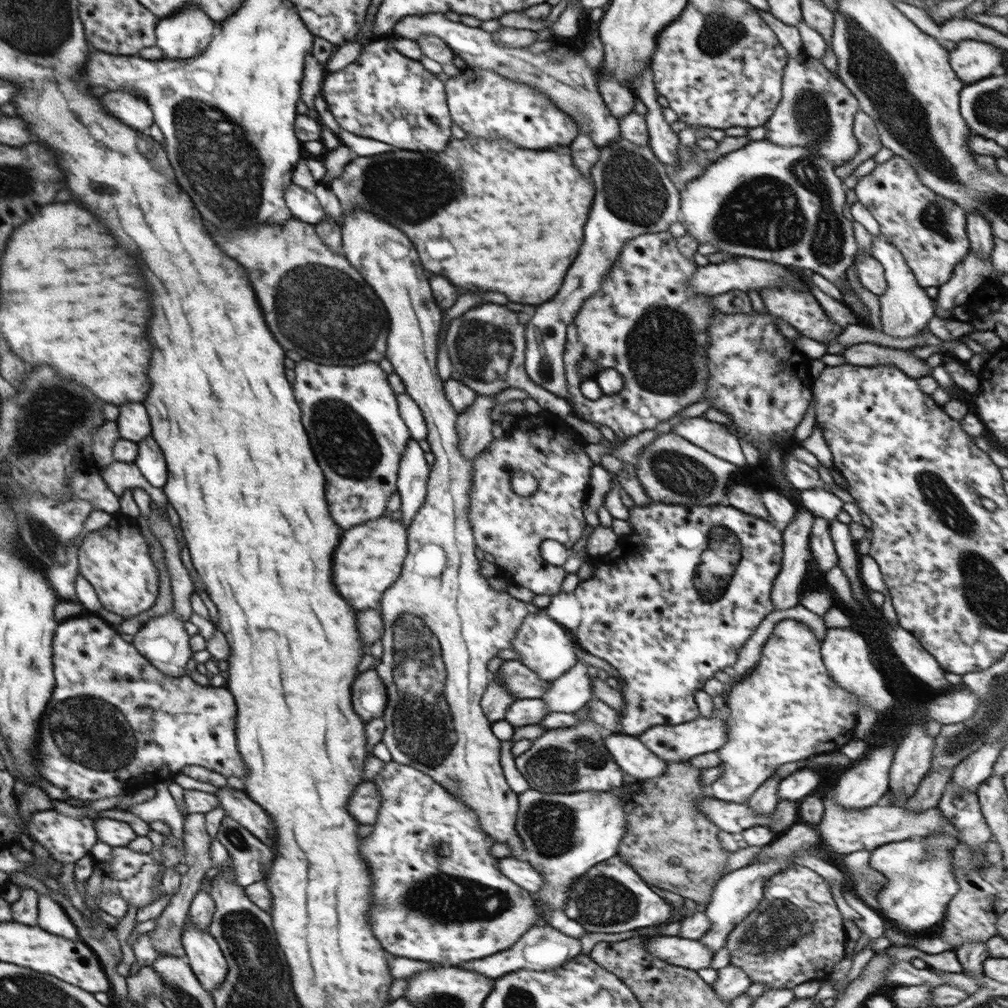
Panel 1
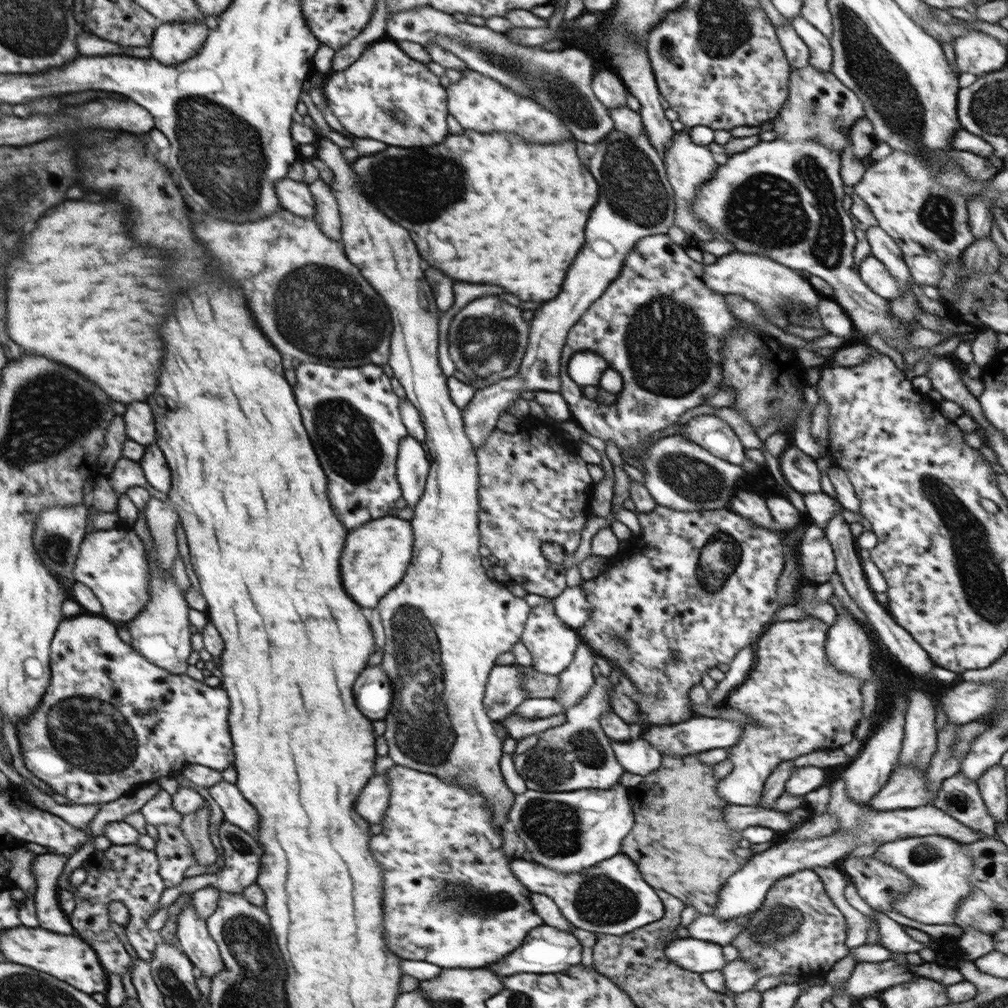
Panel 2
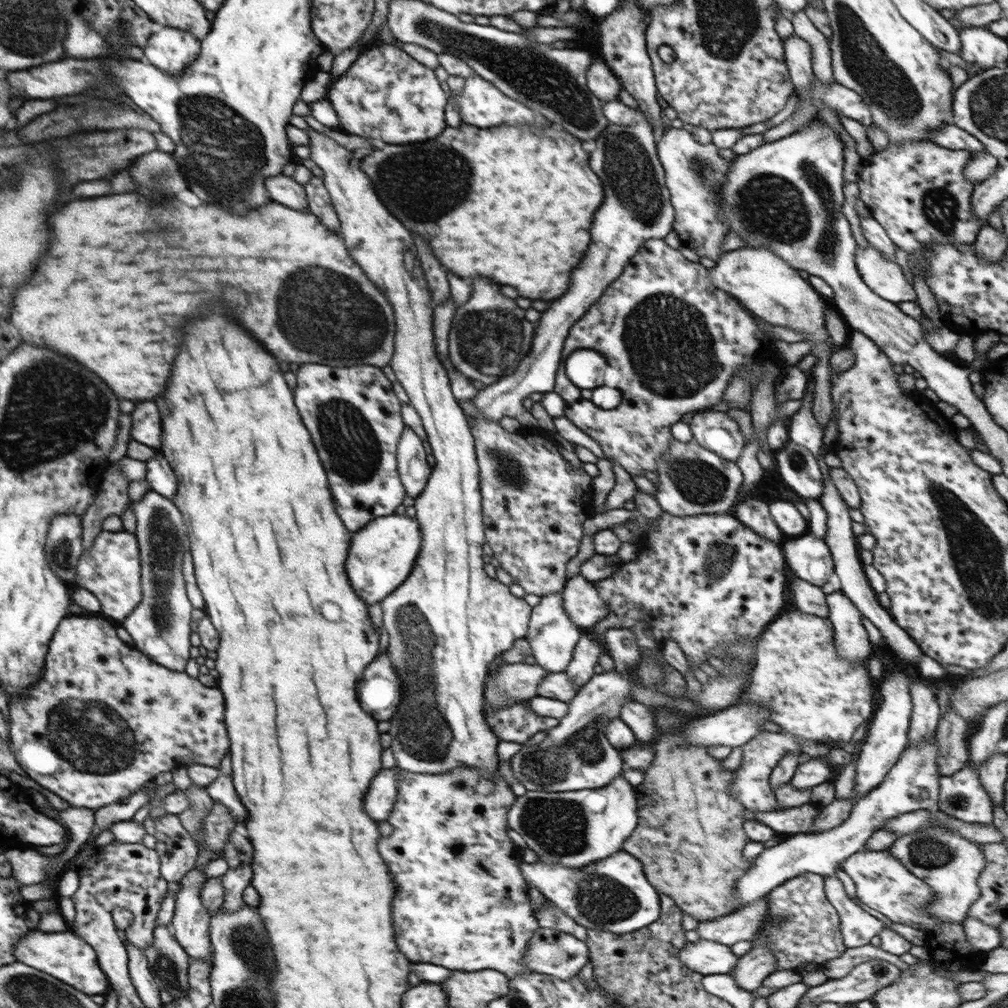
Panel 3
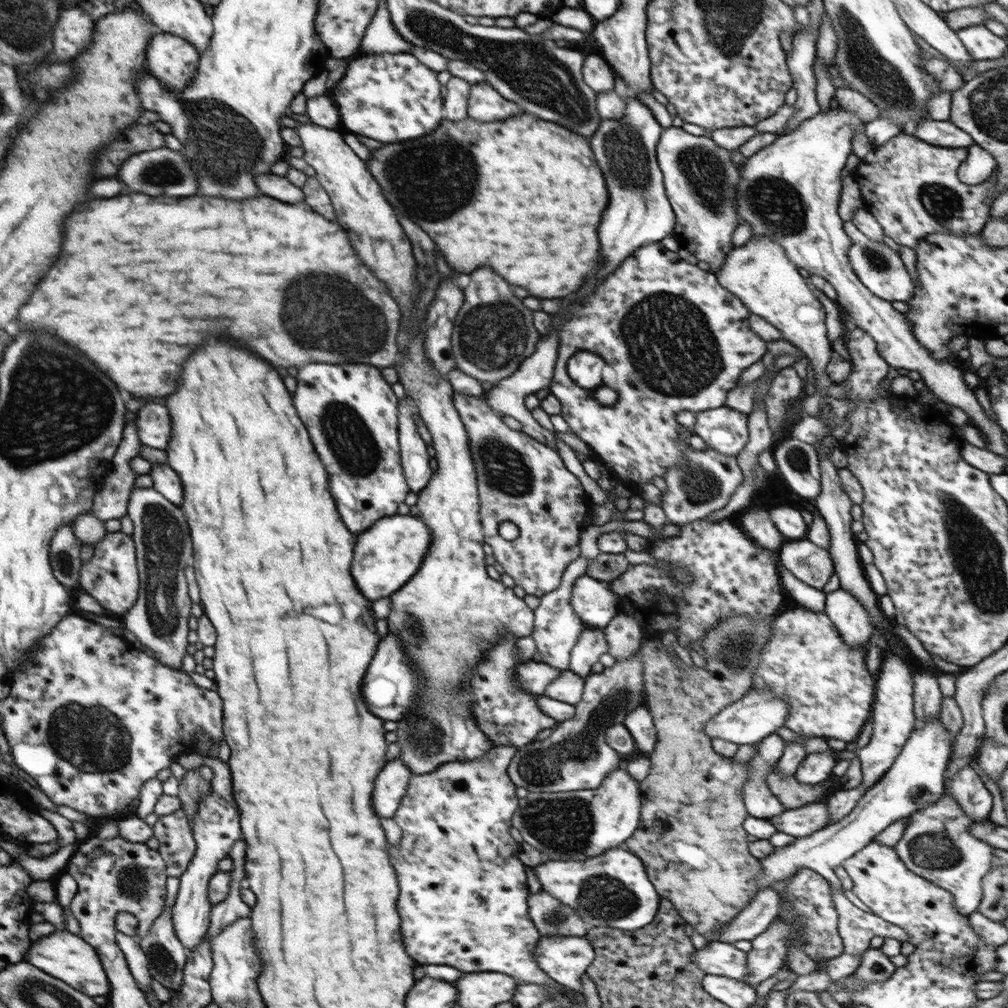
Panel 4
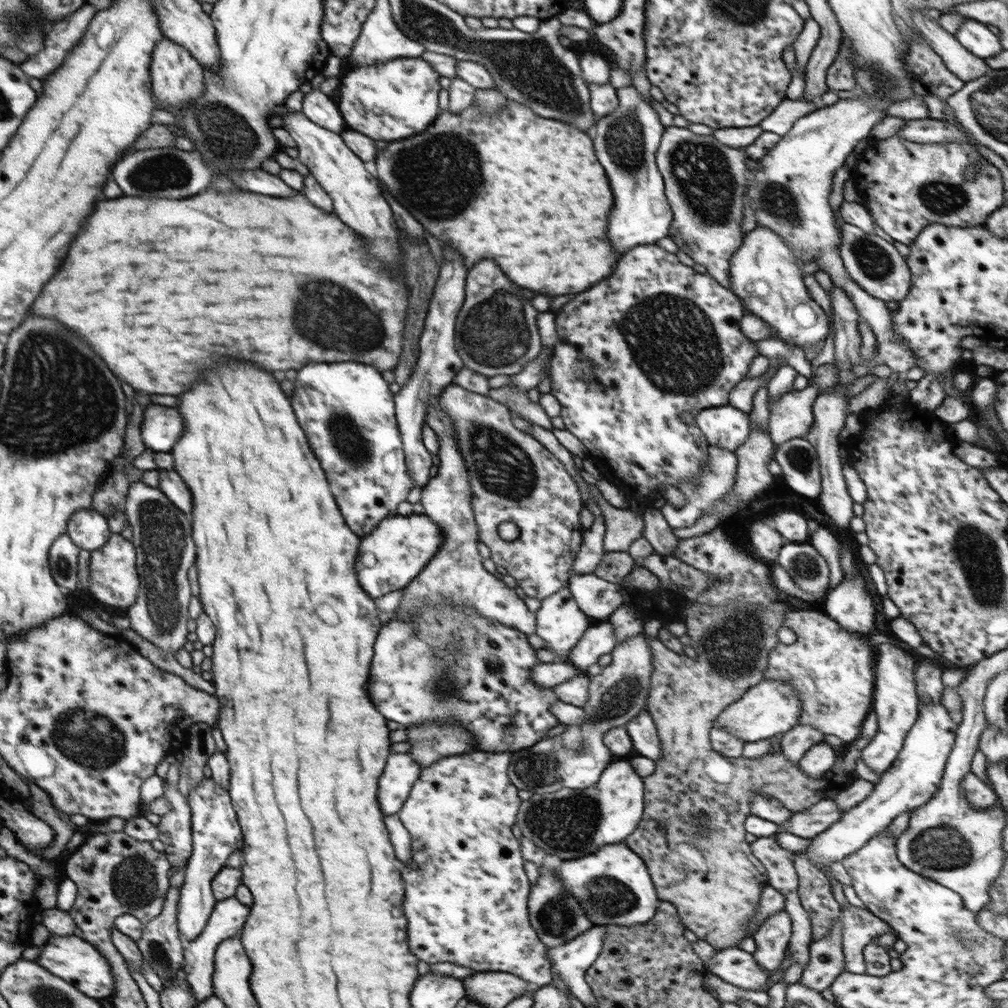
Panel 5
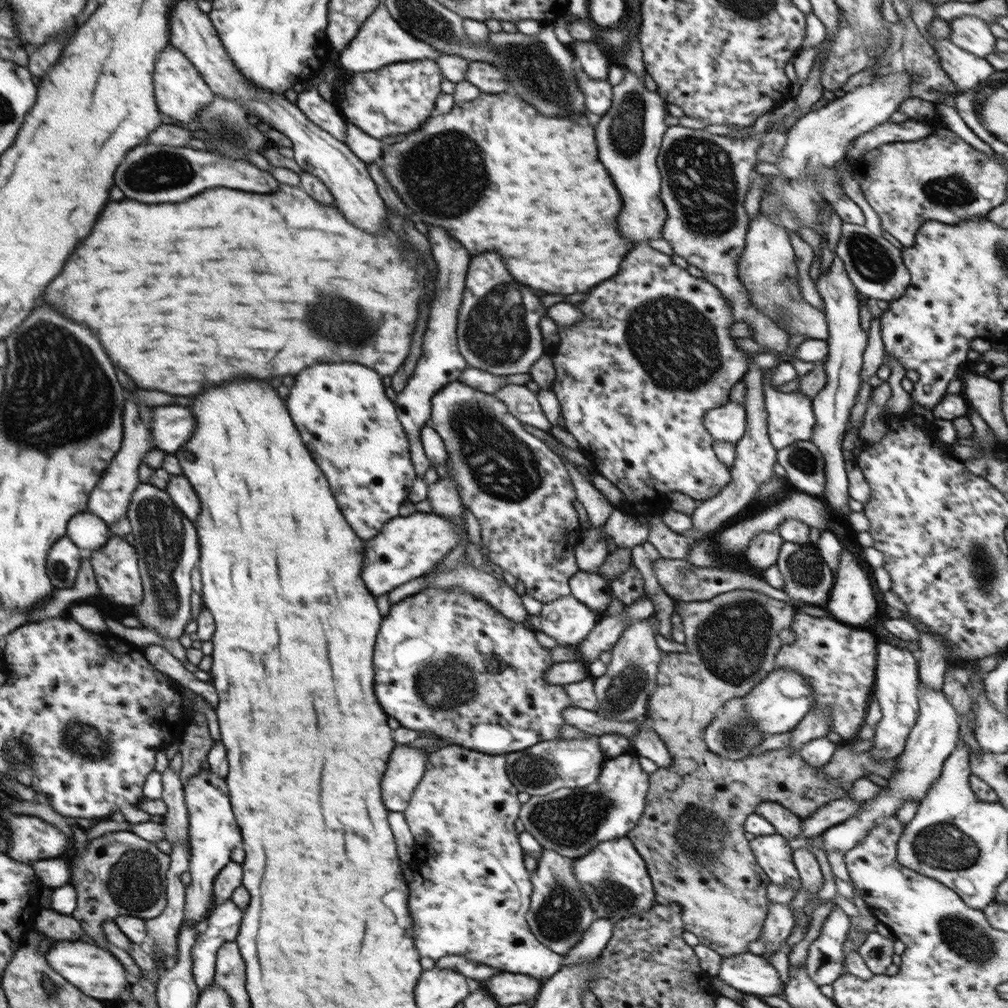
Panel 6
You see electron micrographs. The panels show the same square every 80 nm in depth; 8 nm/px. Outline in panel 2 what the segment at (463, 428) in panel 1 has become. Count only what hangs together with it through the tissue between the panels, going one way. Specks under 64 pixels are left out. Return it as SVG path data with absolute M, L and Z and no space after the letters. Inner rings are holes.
M615 128L606 138L596 144L596 152L592 155L588 170L598 180L600 192L604 192L604 194L598 194L598 204L590 212L590 220L586 224L586 244L578 252L576 262L566 272L564 286L562 286L560 294L552 300L539 304L538 308L534 310L534 318L529 323L528 348L526 348L518 374L485 389L476 389L472 400L461 409L464 432L474 449L486 442L489 433L496 428L499 416L502 413L507 413L506 409L514 404L521 392L530 390L540 396L561 392L560 371L563 367L561 358L570 328L580 320L587 308L602 296L606 288L618 278L618 274L624 268L626 256L634 250L638 240L642 240L644 236L667 235L669 228L674 225L676 199L673 188L667 179L665 167L662 156L652 146L644 130L638 136L628 136L625 132Z

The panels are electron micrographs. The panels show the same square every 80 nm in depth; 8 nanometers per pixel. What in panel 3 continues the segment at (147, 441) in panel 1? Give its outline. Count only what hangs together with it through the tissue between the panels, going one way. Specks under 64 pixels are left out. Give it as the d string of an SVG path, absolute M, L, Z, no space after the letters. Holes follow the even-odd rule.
M161 452L156 453L145 463L147 470L145 479L150 489L172 500L178 489L178 478L165 456Z

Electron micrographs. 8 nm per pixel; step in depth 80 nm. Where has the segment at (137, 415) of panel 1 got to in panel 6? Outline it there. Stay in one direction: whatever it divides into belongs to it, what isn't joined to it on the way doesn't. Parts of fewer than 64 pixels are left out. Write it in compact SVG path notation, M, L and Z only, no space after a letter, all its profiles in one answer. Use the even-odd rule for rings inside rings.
M175 404L155 406L151 411L153 445L156 449L174 454L194 432L194 416L188 408Z

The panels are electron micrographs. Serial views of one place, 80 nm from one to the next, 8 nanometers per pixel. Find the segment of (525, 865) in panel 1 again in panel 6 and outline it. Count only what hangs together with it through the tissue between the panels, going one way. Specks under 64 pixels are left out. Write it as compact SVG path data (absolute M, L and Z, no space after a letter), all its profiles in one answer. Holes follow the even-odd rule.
M628 836L598 843L586 856L573 860L572 870L575 879L582 884L582 890L585 896L587 896L590 906L593 908L596 919L607 918L615 922L635 914L641 914L641 912L646 912L654 904L657 904L653 882L647 871L646 863L640 856L640 853L634 848Z

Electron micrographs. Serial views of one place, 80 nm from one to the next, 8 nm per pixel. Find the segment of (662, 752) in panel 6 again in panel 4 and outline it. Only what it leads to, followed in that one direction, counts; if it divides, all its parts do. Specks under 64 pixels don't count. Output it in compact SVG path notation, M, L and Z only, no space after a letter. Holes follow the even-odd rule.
M638 706L624 718L623 726L634 739L636 750L649 756L654 752L657 743L657 731L648 706Z

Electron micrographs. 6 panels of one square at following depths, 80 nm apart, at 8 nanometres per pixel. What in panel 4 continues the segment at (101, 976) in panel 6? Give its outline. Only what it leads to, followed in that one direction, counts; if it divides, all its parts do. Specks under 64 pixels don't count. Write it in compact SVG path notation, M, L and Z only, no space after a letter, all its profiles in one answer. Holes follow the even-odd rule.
M57 930L40 940L32 941L29 950L25 952L24 960L42 972L50 973L50 976L58 976L58 980L66 980L66 984L74 984L74 988L78 988L88 996L108 996L112 990L97 949L83 937L68 930Z

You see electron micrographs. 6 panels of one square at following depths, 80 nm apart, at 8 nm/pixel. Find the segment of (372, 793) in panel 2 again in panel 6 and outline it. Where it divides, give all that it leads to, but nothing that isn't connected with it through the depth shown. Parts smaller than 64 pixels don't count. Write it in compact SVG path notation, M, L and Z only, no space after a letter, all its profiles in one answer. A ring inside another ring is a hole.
M397 745L389 754L388 766L381 780L384 806L389 812L403 812L413 790L426 771L430 753L426 748Z

